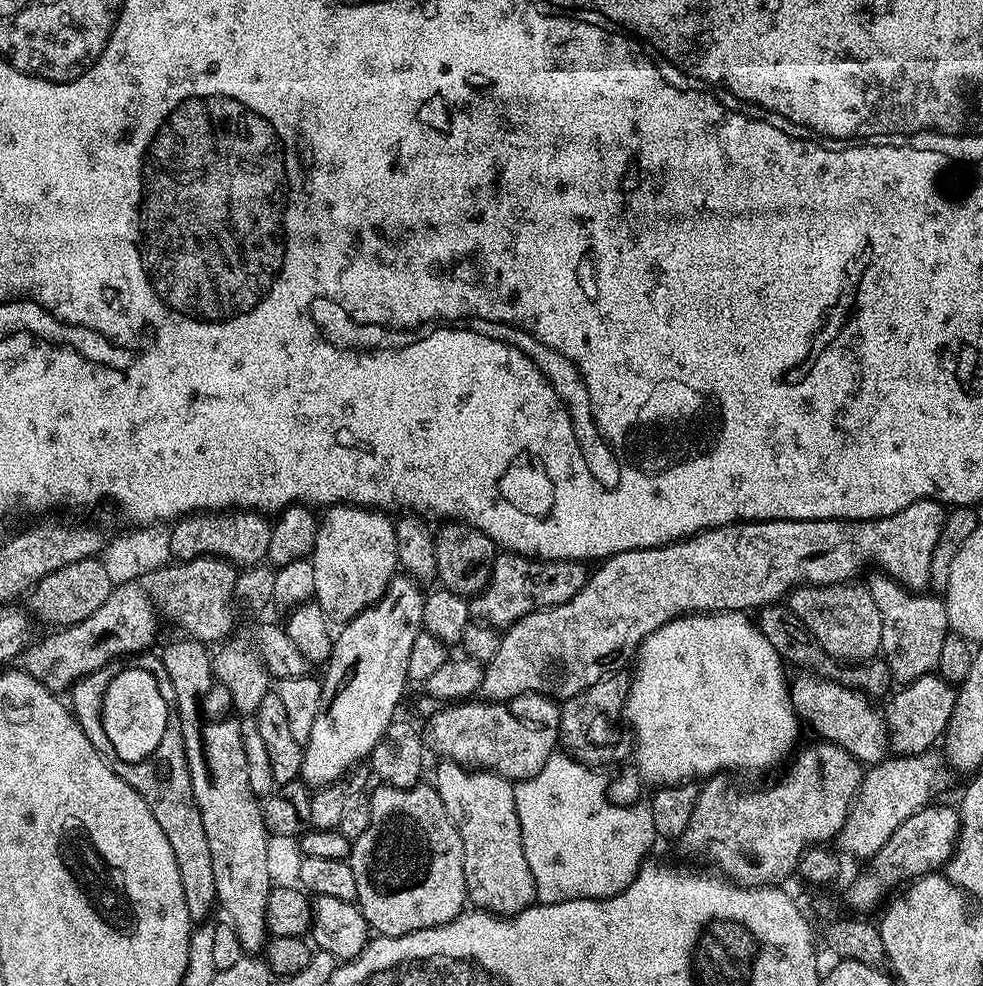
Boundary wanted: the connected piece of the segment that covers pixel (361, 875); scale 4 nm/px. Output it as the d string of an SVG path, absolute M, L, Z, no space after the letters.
M427 782L412 788L395 788L389 784L374 788L370 792L370 826L362 830L357 840L351 841L346 856L348 865L354 870L354 883L358 886L355 903L360 913L366 918L369 929L382 936L405 936L449 924L465 911L468 887L462 838L458 838L458 830L454 822L450 822L450 814L446 814L442 798L435 787Z

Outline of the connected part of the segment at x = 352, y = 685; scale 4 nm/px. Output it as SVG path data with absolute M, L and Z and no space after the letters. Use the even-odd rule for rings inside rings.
M407 574L392 577L388 589L382 598L365 612L347 621L344 628L335 633L332 641L332 653L326 661L322 675L322 702L318 706L318 718L314 718L314 727L310 730L308 743L304 745L300 780L309 788L325 788L335 780L345 776L361 762L372 755L374 746L386 734L386 726L397 719L396 703L404 696L404 687L410 684L408 667L414 650L414 638L422 631L422 610L424 609L425 589Z

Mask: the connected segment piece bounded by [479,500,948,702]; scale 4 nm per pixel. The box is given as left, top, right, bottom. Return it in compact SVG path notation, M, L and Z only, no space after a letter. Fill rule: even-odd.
M919 500L910 506L906 506L906 510L902 510L893 516L884 516L880 520L861 520L859 522L855 520L758 520L755 522L741 522L727 524L721 528L709 528L706 532L699 532L697 536L689 536L687 540L677 540L674 544L663 544L661 548L639 548L629 552L620 552L617 556L609 556L597 567L600 568L597 572L595 569L589 575L586 586L582 586L582 590L578 590L578 594L574 594L574 598L570 598L570 602L562 602L562 606L544 608L540 612L526 614L526 618L522 618L518 622L514 622L509 628L503 629L498 654L494 654L494 658L487 661L484 670L484 681L480 684L479 695L488 702L507 702L531 692L537 692L542 698L551 698L556 702L569 700L571 696L576 696L582 690L594 686L594 682L619 673L624 670L627 664L629 667L630 661L640 650L641 642L650 634L654 634L654 630L666 626L666 622L677 620L679 616L752 610L748 608L759 610L768 607L769 604L783 601L792 589L799 588L802 584L819 586L822 584L846 584L855 581L859 577L856 575L867 564L872 567L872 570L879 570L883 575L892 577L903 588L909 588L912 592L924 592L932 582L932 559L940 541L940 535L944 530L944 524L947 521L948 512L941 501Z

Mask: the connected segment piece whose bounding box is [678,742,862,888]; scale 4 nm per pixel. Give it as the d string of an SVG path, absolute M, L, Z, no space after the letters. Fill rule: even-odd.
M827 742L815 743L816 744L806 745L804 749L801 747L799 751L795 753L791 763L787 765L787 768L789 767L788 773L786 773L781 780L776 780L773 784L766 785L765 788L739 788L739 786L732 781L735 779L728 774L707 777L707 779L703 781L704 788L702 784L702 787L697 791L696 801L694 802L694 814L690 818L690 823L686 826L686 834L682 834L679 838L679 847L684 847L692 856L705 856L710 863L717 864L717 866L721 868L717 869L719 869L727 879L731 880L734 884L740 885L741 888L766 888L769 886L783 885L785 883L783 880L786 879L791 872L793 875L793 873L799 869L800 859L807 848L827 845L839 837L846 818L852 812L852 805L856 803L856 798L860 794L860 786L862 783L862 765L860 761L855 760L849 752L842 750L837 744L829 744Z

